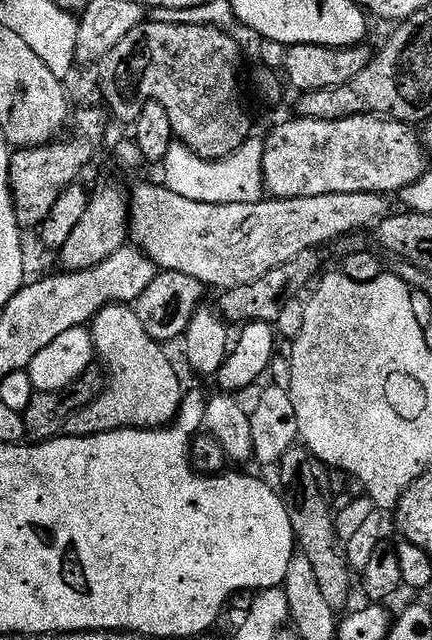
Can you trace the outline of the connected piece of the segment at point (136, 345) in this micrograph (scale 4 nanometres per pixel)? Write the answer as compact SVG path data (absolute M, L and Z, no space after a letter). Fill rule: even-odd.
M109 305L100 310L92 322L92 336L94 339L94 352L99 362L106 365L130 365L130 377L126 373L114 373L105 382L104 388L98 398L77 413L70 414L64 426L65 436L68 437L95 437L108 431L117 429L160 429L170 424L178 415L182 407L184 388L170 357L165 353L163 346L153 341L144 331L144 323L140 323L137 312L128 305Z

